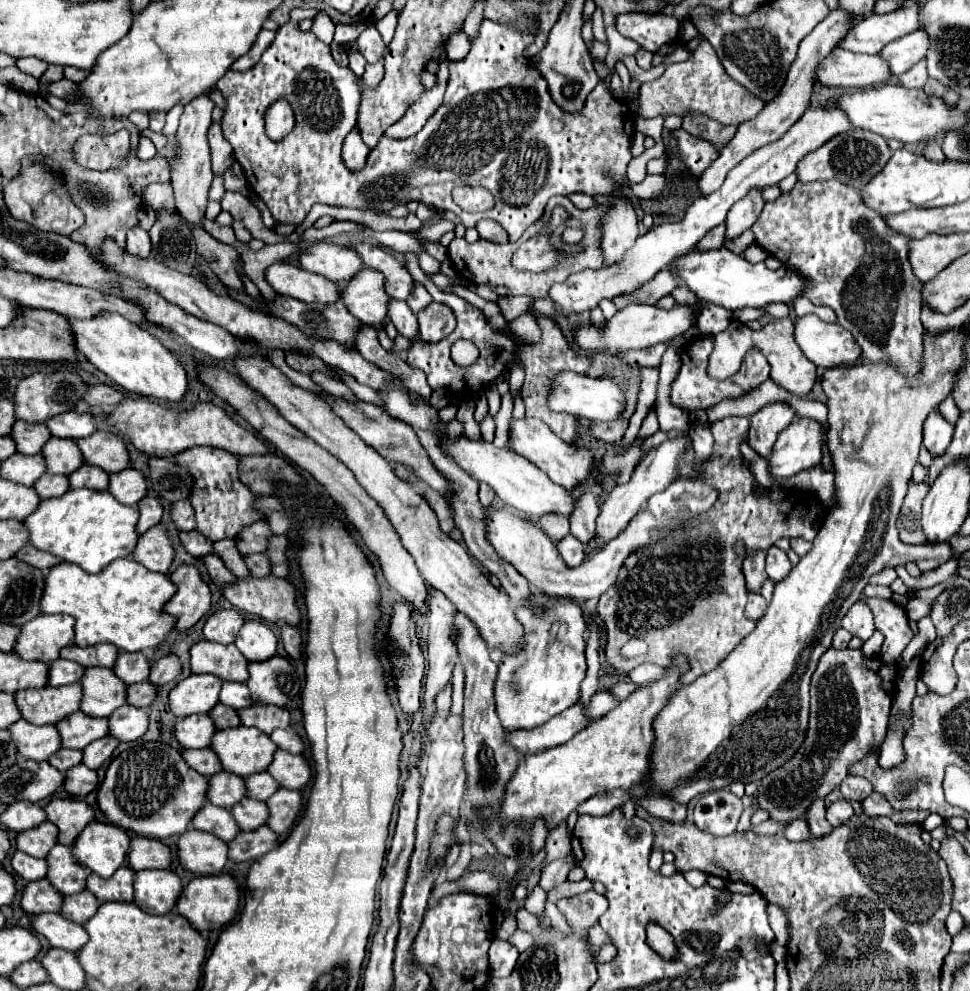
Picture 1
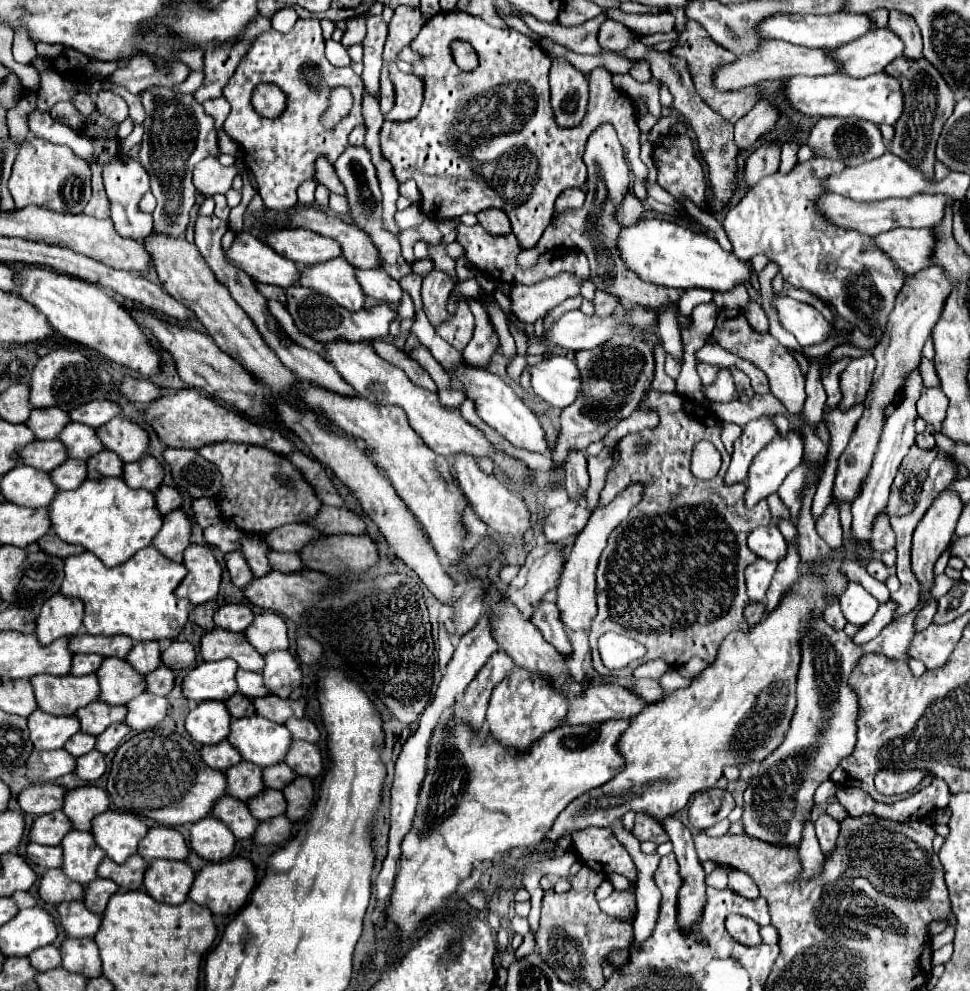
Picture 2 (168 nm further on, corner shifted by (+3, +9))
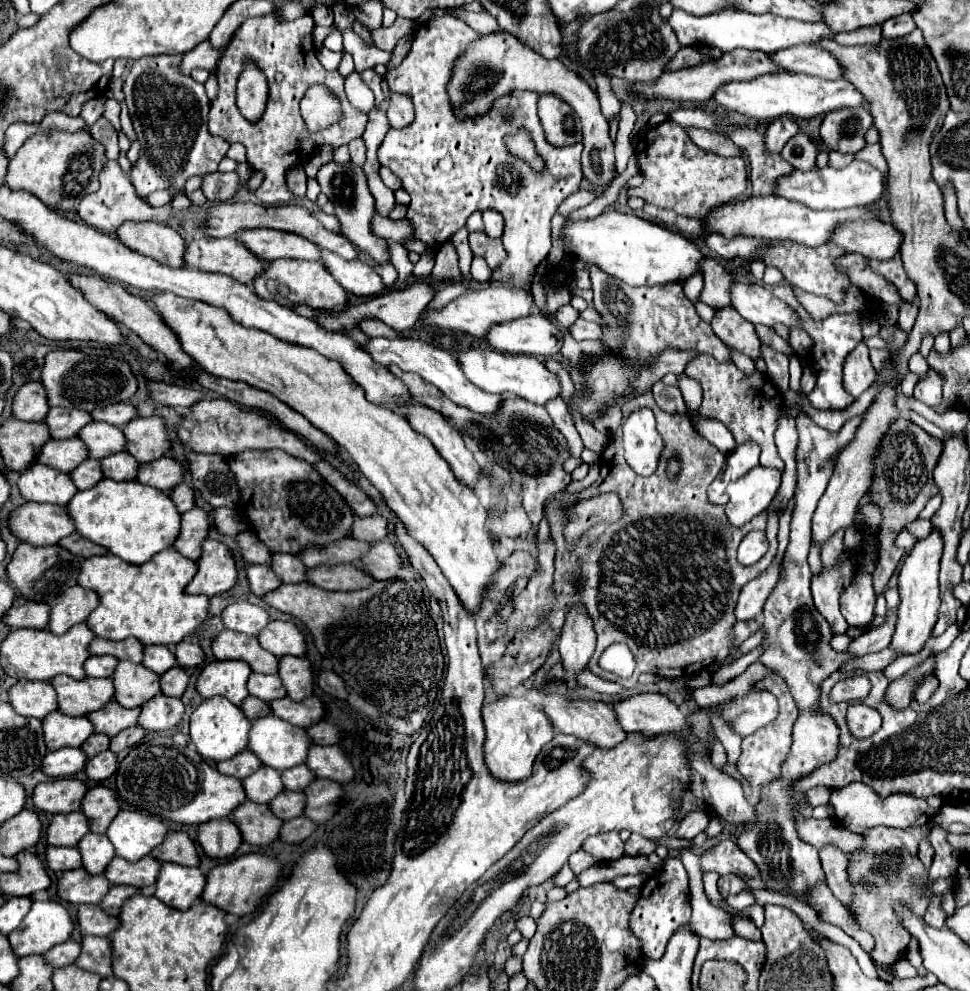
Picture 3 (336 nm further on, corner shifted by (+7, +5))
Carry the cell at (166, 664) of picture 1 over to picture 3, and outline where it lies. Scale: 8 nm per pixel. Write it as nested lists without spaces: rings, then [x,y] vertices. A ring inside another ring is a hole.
[[[179,642],[179,644],[175,646],[175,658],[177,658],[177,664],[179,664],[181,668],[195,668],[195,666],[203,664],[205,654],[203,654],[203,650],[201,650],[197,644]]]

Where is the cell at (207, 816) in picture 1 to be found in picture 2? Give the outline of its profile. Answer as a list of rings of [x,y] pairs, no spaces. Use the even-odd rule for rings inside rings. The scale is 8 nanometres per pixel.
[[[225,796],[221,798],[215,808],[213,808],[213,816],[223,820],[233,832],[237,840],[249,840],[249,836],[253,836],[253,832],[257,830],[257,824],[261,824],[251,812],[247,802],[237,800],[233,796]]]

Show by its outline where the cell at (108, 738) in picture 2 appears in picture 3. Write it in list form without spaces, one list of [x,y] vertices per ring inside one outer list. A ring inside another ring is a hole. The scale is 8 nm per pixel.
[[[131,726],[131,728],[125,728],[121,730],[117,736],[111,738],[111,744],[109,744],[109,750],[111,752],[121,752],[121,750],[127,750],[131,746],[135,746],[137,742],[141,742],[141,738],[145,736],[145,730],[141,726]]]

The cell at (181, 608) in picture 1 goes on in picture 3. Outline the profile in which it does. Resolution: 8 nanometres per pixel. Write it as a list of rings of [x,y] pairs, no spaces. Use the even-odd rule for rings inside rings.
[[[215,540],[203,542],[201,558],[197,560],[197,574],[187,584],[185,594],[203,594],[203,596],[215,596],[221,592],[227,592],[237,578],[235,560],[227,546]]]

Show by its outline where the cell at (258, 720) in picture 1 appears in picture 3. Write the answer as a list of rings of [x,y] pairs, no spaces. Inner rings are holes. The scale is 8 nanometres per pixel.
[[[285,696],[269,702],[269,708],[273,716],[287,720],[289,724],[295,724],[299,728],[309,728],[323,716],[323,704],[317,696],[309,696],[301,702],[293,702],[289,700],[289,696]]]

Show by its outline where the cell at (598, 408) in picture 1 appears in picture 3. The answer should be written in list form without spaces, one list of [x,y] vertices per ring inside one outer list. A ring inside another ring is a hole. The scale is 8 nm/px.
[[[471,348],[455,354],[465,376],[473,380],[481,390],[485,392],[505,392],[509,396],[521,396],[525,400],[531,400],[535,404],[547,404],[561,396],[561,384],[559,376],[545,368],[545,364],[535,356],[525,354],[503,354],[489,348]]]

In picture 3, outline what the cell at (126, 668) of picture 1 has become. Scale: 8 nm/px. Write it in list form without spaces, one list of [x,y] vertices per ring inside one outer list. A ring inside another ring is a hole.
[[[145,646],[141,664],[151,672],[161,674],[161,672],[167,672],[167,668],[173,668],[177,662],[173,652],[167,650],[167,646]]]

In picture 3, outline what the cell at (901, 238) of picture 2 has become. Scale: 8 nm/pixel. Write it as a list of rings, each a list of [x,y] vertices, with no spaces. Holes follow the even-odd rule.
[[[867,220],[865,224],[845,224],[845,228],[839,228],[833,234],[831,242],[865,258],[891,260],[901,250],[901,236],[903,234],[893,224],[877,224]]]

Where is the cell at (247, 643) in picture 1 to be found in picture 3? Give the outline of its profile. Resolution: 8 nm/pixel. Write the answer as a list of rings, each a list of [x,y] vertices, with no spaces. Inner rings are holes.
[[[273,620],[267,628],[257,636],[261,648],[271,652],[273,656],[303,656],[305,654],[305,638],[293,622]]]

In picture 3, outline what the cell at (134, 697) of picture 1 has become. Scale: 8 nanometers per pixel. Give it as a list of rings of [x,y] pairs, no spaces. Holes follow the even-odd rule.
[[[173,666],[165,674],[161,674],[161,694],[179,698],[183,694],[187,682],[189,682],[189,676],[185,674],[185,670],[179,666]]]

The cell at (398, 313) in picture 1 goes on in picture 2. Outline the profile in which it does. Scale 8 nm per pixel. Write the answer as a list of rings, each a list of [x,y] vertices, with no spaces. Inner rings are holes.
[[[383,268],[371,270],[355,270],[357,282],[361,284],[363,292],[379,302],[385,304],[399,304],[401,302],[401,286],[393,280]]]

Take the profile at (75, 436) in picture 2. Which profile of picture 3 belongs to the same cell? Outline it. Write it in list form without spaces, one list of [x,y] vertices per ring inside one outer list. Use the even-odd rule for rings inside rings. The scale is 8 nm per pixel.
[[[89,422],[79,430],[77,438],[87,446],[89,458],[95,458],[95,460],[103,460],[105,456],[125,450],[123,432],[105,422]]]

